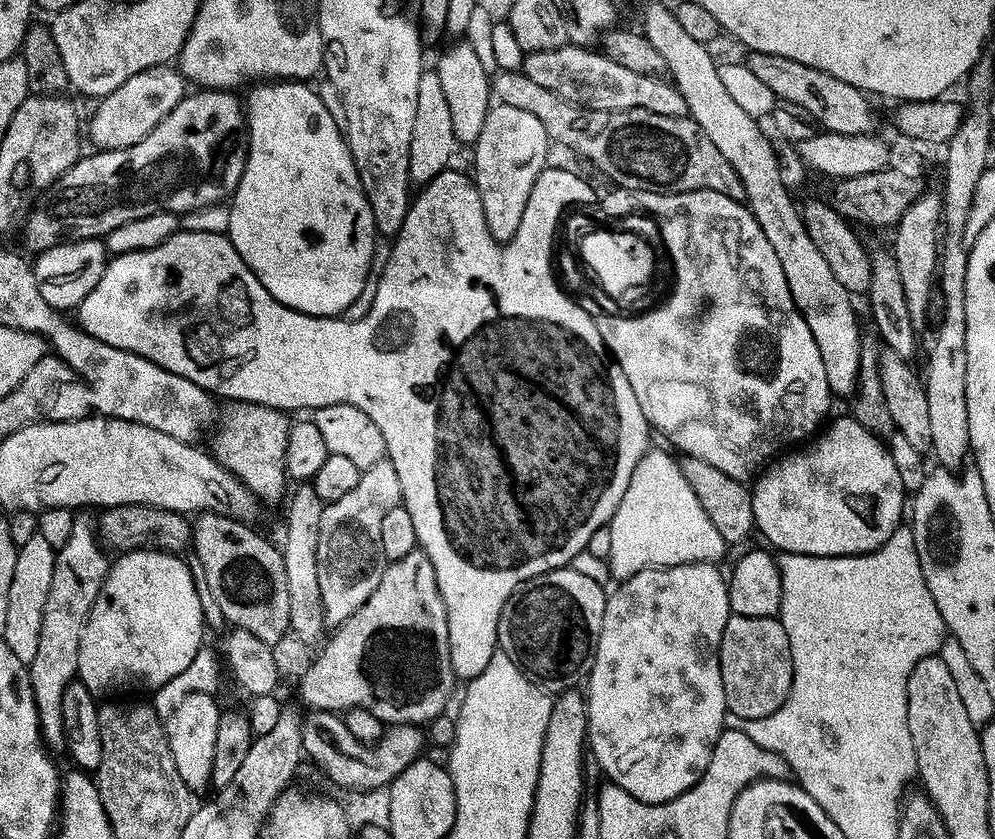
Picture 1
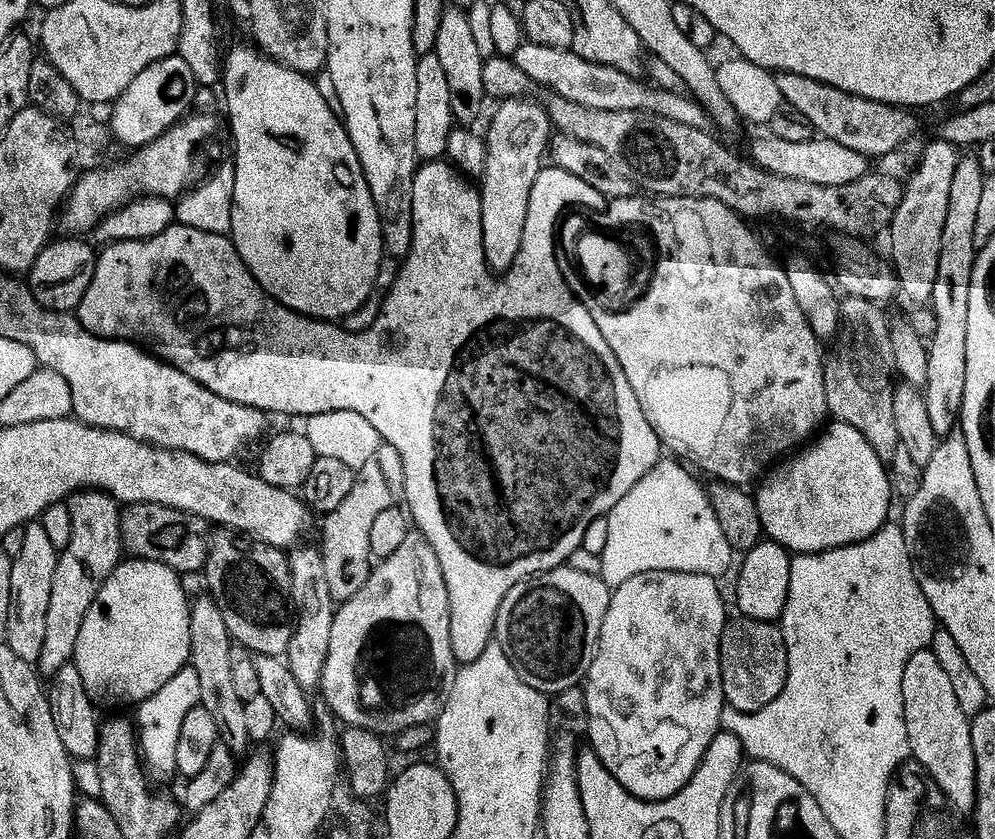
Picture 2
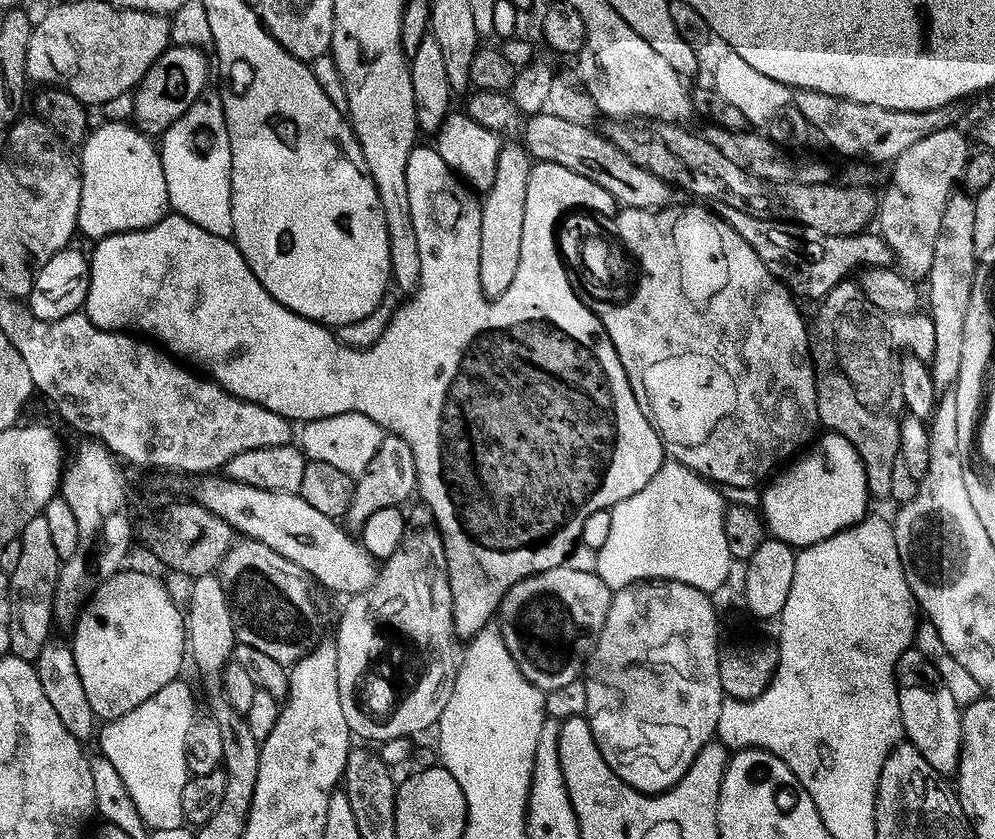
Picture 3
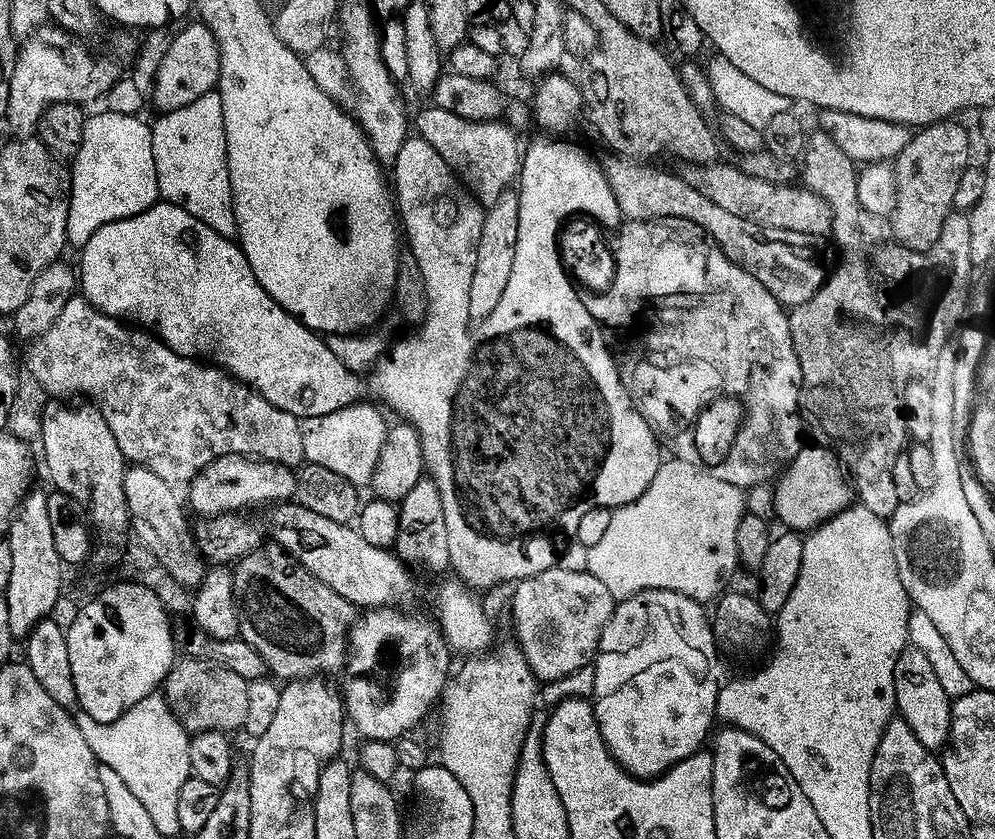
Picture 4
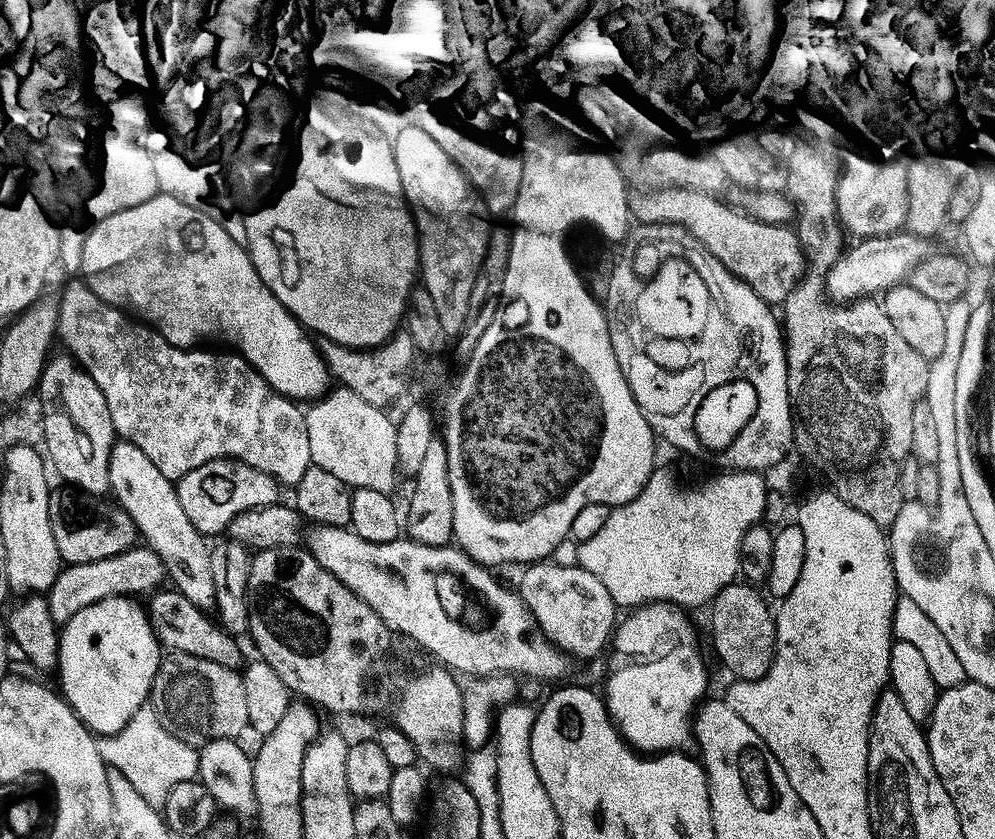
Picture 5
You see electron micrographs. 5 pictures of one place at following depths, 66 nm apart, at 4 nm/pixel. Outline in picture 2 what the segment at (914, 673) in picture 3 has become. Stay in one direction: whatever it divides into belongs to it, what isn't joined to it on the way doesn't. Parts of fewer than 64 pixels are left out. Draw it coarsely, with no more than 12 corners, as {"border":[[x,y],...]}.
{"border":[[931,647],[902,670],[911,759],[975,809],[972,721]]}

